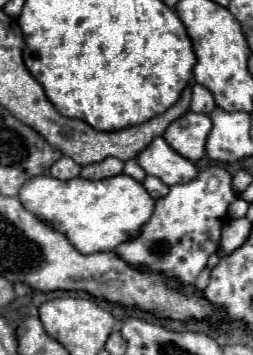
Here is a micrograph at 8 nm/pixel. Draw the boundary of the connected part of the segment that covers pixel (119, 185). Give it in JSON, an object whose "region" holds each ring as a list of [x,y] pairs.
{"region":[[[37,175],[23,183],[19,201],[29,213],[45,221],[45,225],[63,233],[83,255],[113,251],[119,243],[139,235],[139,227],[147,223],[155,205],[155,199],[145,187],[127,175],[115,175],[101,181],[83,177],[59,181],[51,175]]]}

